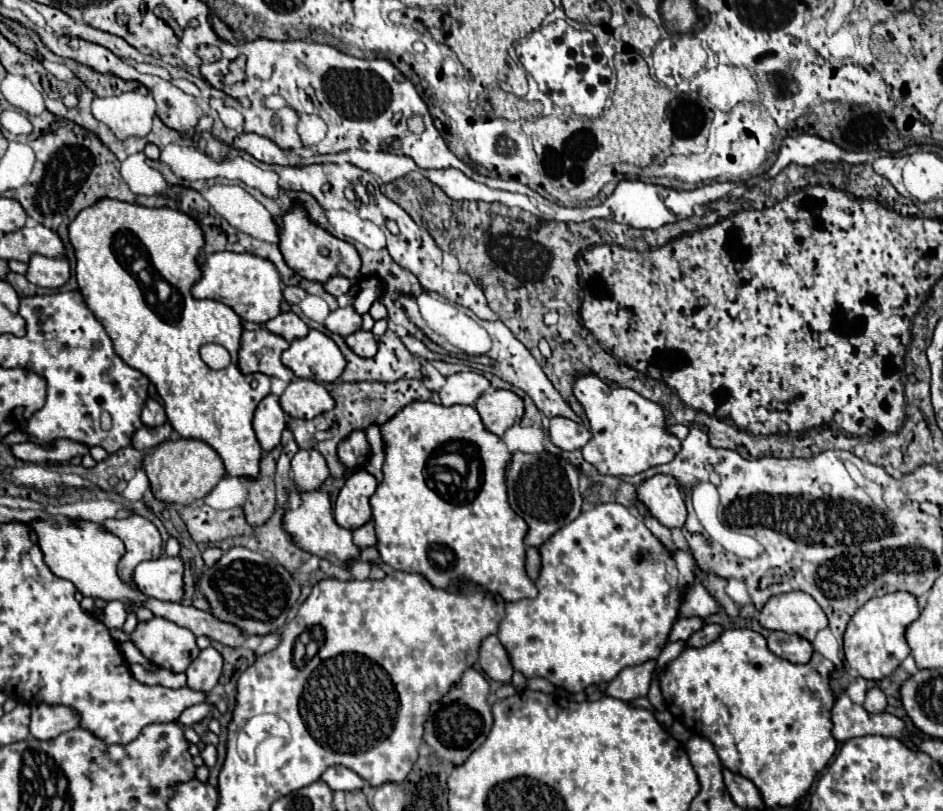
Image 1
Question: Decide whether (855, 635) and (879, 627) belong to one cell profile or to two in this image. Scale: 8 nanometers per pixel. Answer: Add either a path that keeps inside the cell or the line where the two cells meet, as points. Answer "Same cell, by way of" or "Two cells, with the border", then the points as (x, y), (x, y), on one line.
Same cell, by way of (867, 632)

